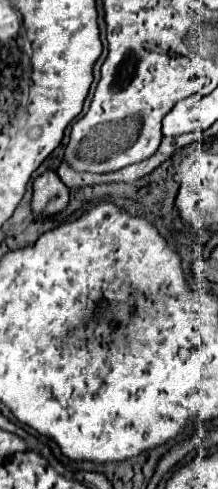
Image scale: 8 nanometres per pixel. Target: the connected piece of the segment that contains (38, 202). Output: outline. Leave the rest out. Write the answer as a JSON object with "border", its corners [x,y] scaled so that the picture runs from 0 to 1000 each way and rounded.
{"border":[[[202,352],[156,368],[147,380],[147,413],[138,425],[165,442],[257,442],[312,421],[312,384],[294,384],[294,372],[266,368],[248,352]]]}

